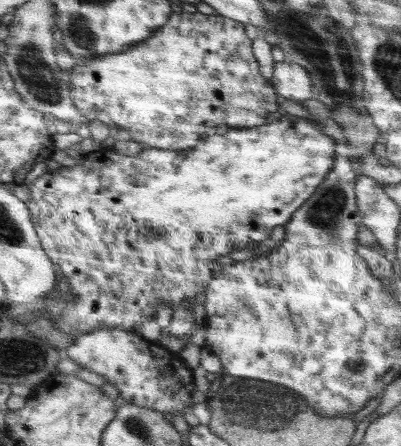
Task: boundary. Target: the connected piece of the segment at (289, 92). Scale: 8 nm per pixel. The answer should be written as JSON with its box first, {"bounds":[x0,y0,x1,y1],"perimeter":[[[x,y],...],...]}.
{"bounds":[270,61,311,103],"perimeter":[[[283,61],[274,62],[273,76],[270,80],[275,93],[297,103],[311,98],[309,75],[301,65]]]}

